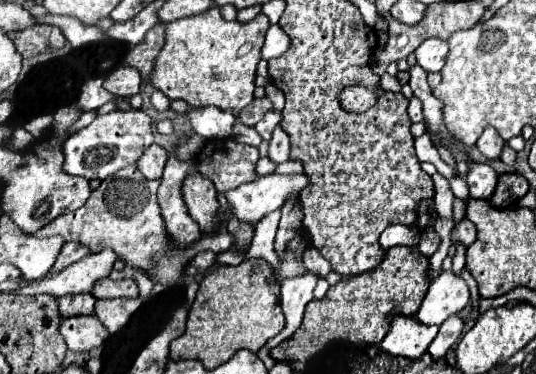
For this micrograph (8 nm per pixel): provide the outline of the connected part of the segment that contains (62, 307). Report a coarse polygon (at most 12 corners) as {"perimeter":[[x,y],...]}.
{"perimeter":[[92,294],[56,298],[60,316],[94,314]]}

